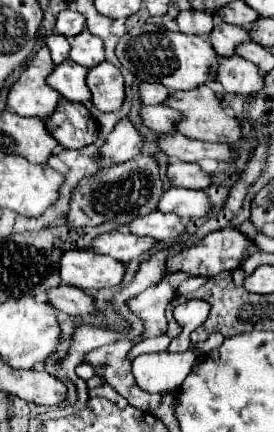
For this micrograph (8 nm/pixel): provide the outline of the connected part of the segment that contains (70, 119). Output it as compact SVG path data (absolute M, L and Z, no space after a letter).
M59 99L57 111L45 119L45 127L65 149L81 149L97 139L97 123L79 103Z

